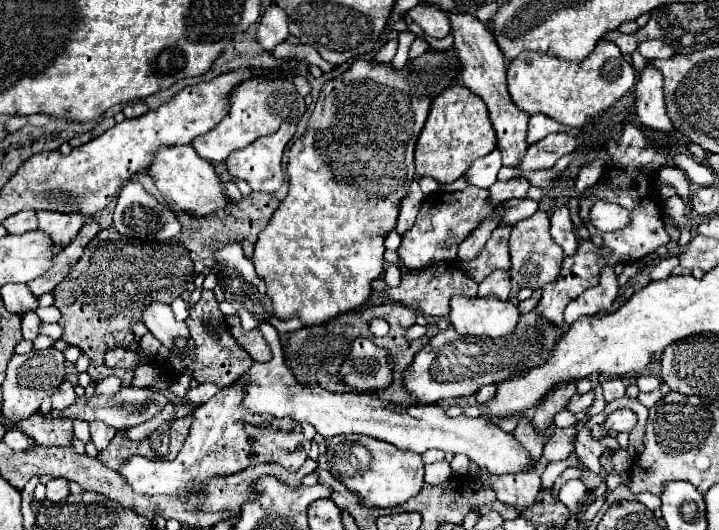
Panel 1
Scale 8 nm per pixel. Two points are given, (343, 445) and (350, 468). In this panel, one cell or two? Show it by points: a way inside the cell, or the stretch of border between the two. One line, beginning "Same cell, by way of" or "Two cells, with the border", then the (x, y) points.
Same cell, by way of (348, 467)

